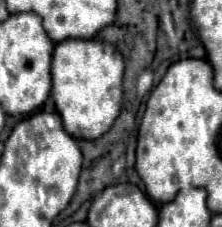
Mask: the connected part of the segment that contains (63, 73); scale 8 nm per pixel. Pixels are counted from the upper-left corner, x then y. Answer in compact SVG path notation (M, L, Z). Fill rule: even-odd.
M69 38L55 46L53 52L53 90L51 96L55 100L55 108L63 120L63 128L77 140L97 140L101 138L115 122L121 112L123 100L123 56L115 50L113 44L101 40L83 40L83 38Z

